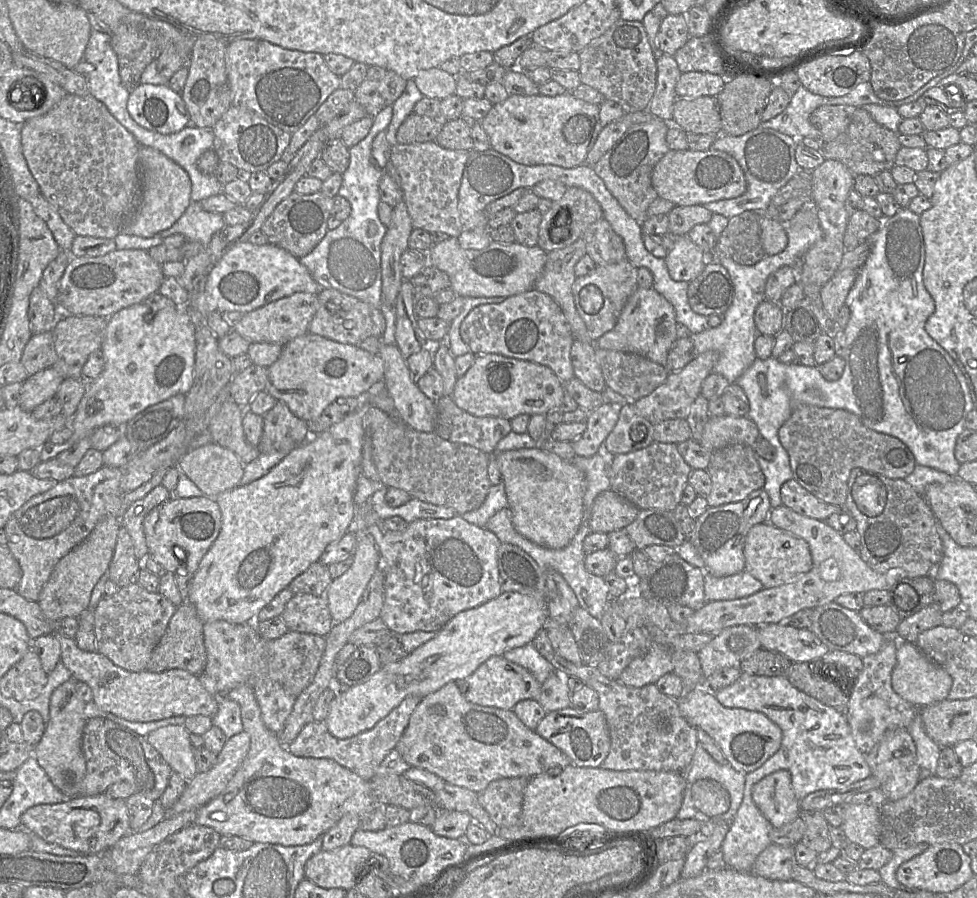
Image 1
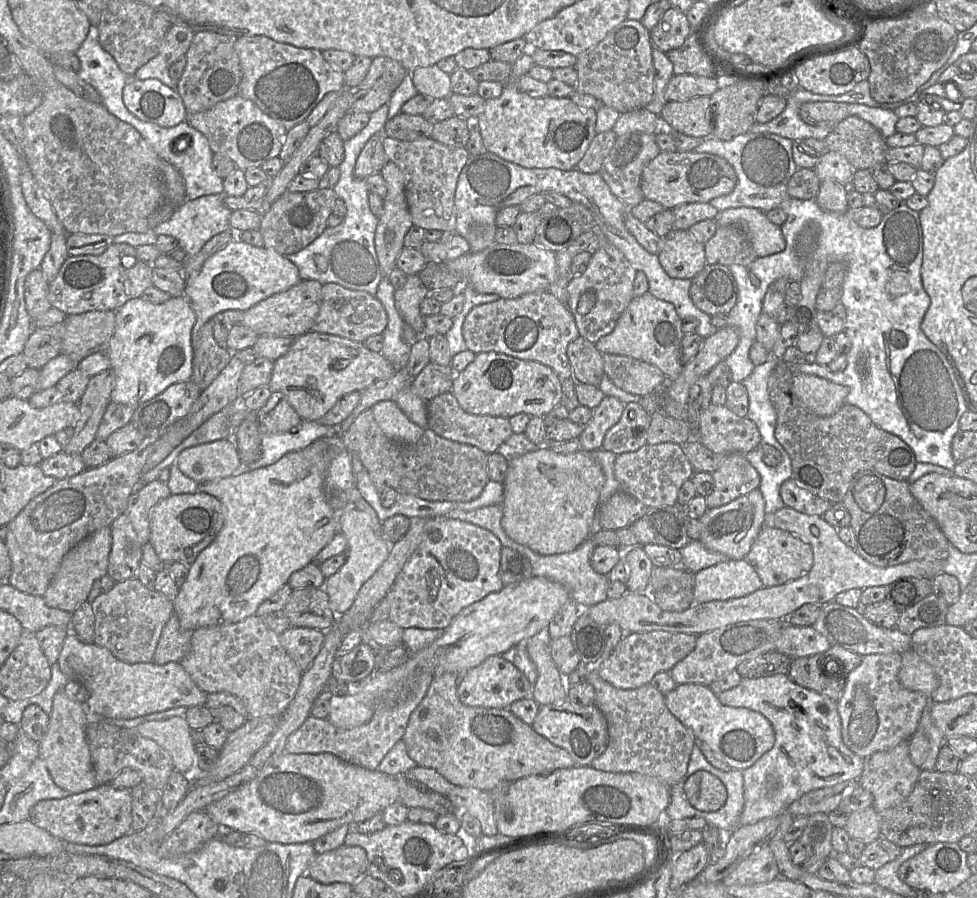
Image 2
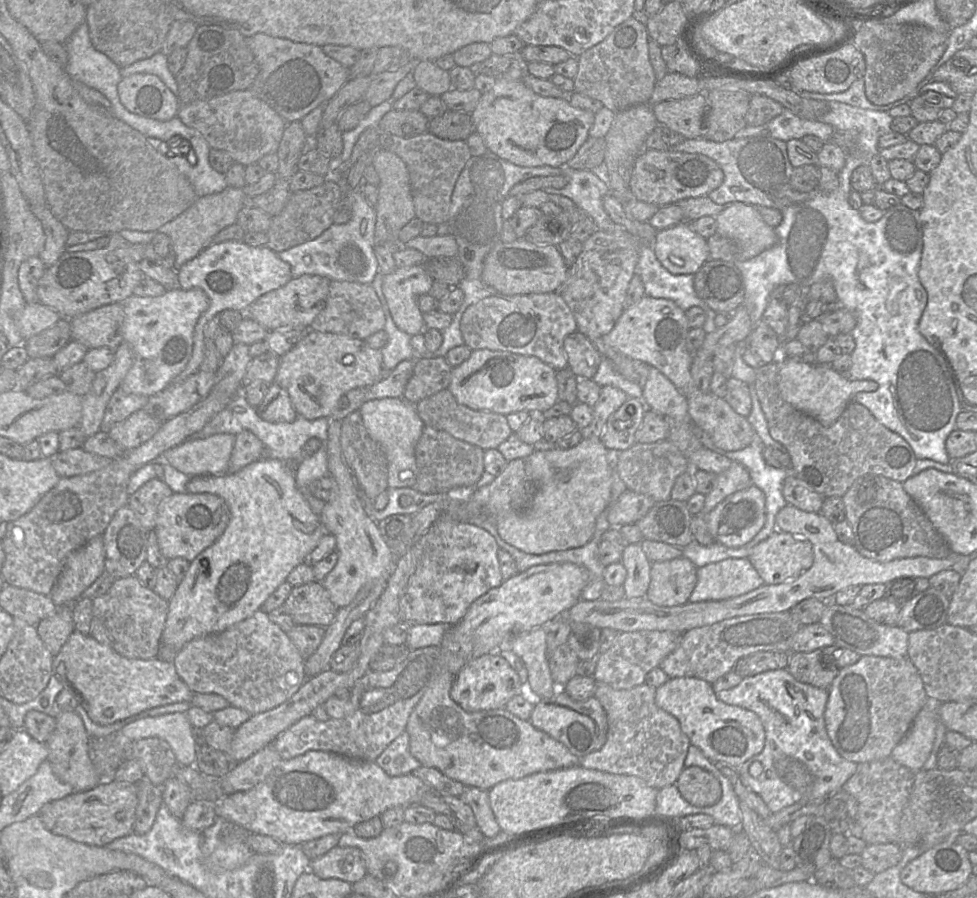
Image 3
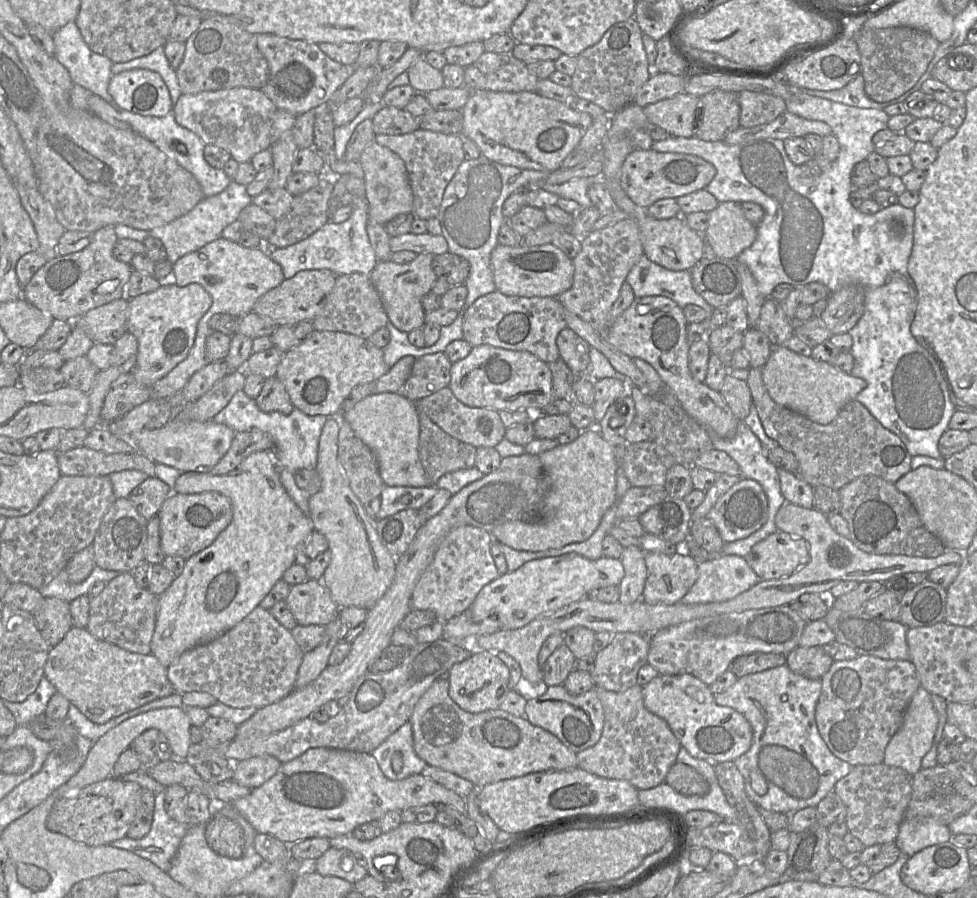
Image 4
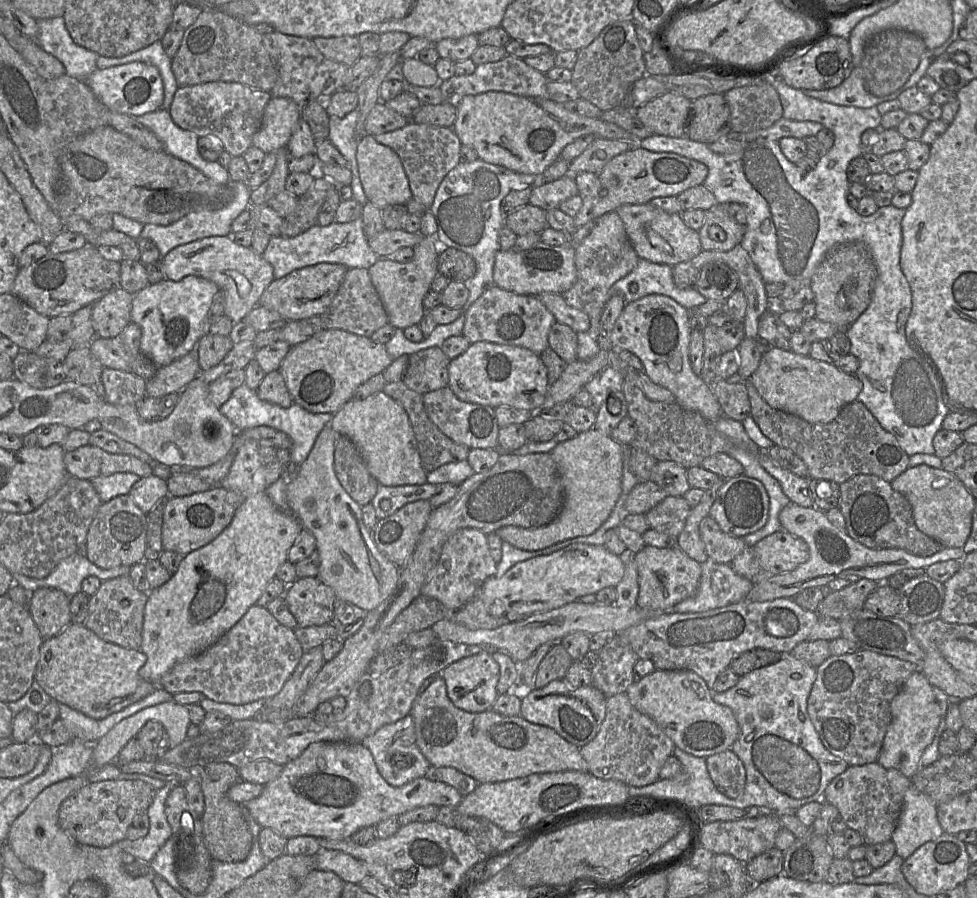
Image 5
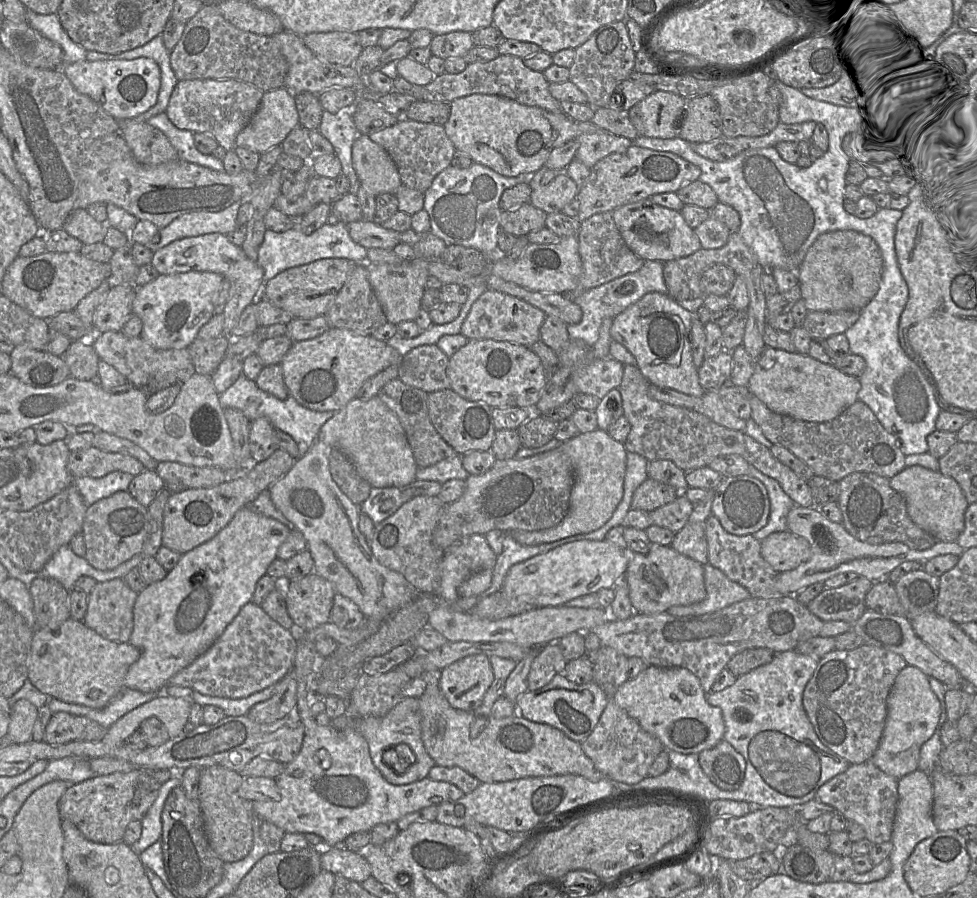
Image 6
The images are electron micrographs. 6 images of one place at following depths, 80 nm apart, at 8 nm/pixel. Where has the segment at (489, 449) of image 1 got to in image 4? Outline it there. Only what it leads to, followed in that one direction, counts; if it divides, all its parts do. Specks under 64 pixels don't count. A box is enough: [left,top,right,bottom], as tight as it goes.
[414,386,507,448]

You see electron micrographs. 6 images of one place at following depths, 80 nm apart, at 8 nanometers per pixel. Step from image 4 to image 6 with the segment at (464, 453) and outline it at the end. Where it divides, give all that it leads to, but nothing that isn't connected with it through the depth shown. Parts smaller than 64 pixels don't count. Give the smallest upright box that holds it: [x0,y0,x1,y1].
[378,377,459,467]

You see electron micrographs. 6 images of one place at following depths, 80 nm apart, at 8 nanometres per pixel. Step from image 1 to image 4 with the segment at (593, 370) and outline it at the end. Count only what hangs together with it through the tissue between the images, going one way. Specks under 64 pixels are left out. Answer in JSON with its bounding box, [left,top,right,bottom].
[556,327,590,376]

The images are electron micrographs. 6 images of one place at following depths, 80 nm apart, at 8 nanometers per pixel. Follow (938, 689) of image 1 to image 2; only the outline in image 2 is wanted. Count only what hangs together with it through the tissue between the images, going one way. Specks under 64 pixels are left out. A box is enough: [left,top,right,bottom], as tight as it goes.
[898,649,939,698]

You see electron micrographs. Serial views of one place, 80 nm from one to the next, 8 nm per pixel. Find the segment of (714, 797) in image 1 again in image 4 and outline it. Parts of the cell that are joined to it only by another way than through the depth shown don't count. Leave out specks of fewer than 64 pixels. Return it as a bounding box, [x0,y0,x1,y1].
[665,761,709,796]

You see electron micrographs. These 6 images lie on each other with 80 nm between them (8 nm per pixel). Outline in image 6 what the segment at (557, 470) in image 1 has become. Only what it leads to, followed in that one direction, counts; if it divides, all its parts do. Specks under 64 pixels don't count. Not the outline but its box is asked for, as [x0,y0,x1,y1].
[510,428,627,546]

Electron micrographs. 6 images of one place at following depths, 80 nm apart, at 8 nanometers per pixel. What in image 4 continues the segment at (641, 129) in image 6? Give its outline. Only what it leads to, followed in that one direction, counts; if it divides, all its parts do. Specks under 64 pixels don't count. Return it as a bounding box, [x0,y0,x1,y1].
[643,92,699,137]

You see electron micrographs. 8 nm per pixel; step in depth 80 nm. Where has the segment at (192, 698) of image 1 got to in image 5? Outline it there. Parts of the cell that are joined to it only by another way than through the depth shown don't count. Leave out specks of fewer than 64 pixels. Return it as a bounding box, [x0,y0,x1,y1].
[34,623,157,720]

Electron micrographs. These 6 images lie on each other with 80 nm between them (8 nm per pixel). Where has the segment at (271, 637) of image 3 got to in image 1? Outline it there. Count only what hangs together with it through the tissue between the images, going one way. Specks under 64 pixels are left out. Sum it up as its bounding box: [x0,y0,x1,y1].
[198,620,296,733]

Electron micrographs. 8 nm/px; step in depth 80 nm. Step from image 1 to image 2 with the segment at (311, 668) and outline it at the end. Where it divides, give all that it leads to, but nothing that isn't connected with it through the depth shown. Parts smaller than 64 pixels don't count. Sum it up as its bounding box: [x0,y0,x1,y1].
[279,626,325,673]

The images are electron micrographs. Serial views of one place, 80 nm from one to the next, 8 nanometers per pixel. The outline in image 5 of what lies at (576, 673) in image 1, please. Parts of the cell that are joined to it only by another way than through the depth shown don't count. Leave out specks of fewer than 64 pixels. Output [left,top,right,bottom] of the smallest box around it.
[580,692,675,787]

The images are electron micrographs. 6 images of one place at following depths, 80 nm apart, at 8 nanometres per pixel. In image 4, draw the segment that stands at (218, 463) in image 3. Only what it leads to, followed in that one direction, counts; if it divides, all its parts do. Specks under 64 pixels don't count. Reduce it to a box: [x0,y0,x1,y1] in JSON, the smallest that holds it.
[119,419,235,472]

